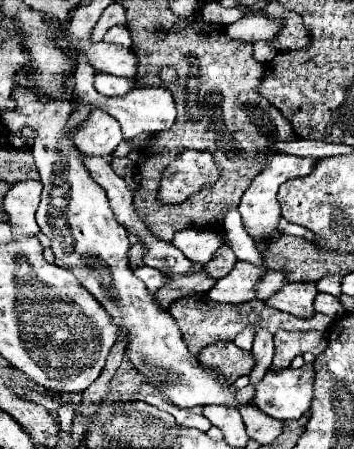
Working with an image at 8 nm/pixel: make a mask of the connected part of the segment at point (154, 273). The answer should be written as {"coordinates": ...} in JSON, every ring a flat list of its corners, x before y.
{"coordinates":[[148,266,136,268,134,274,136,274,138,278,142,276,142,282,146,282,146,288,148,288,152,294,166,284,166,276,164,276,160,270,154,270,154,268,148,268]]}

